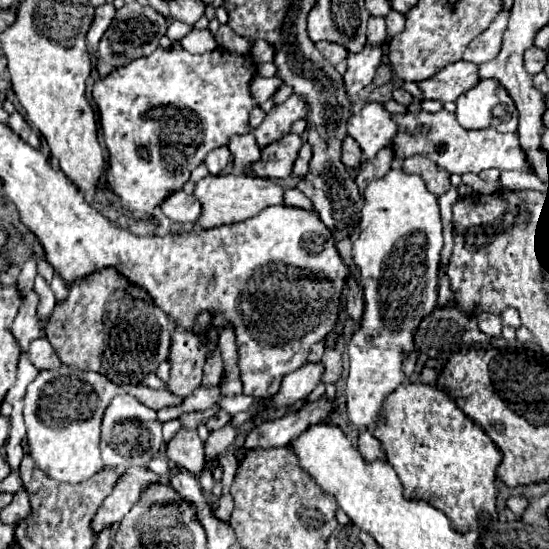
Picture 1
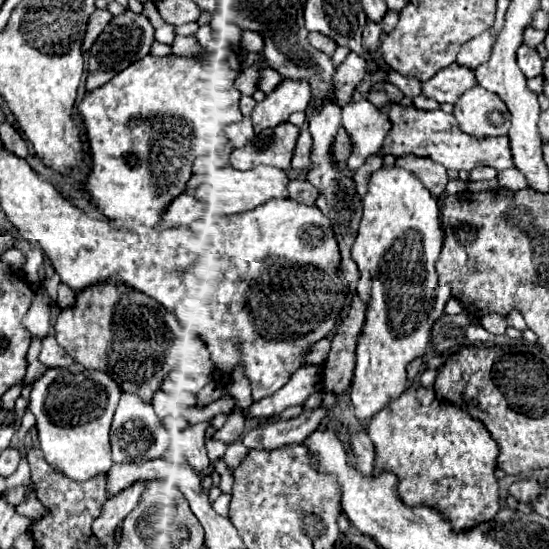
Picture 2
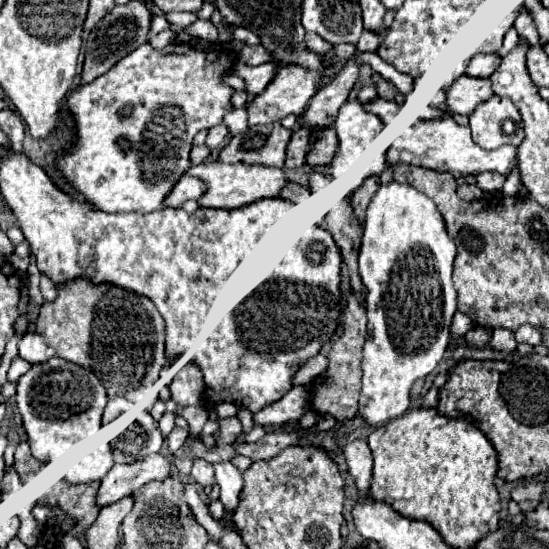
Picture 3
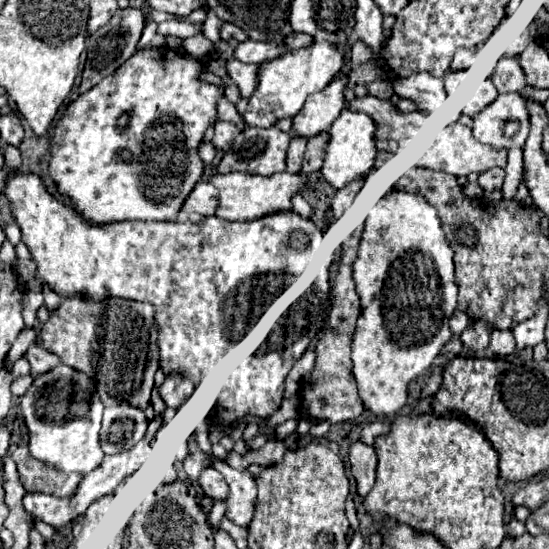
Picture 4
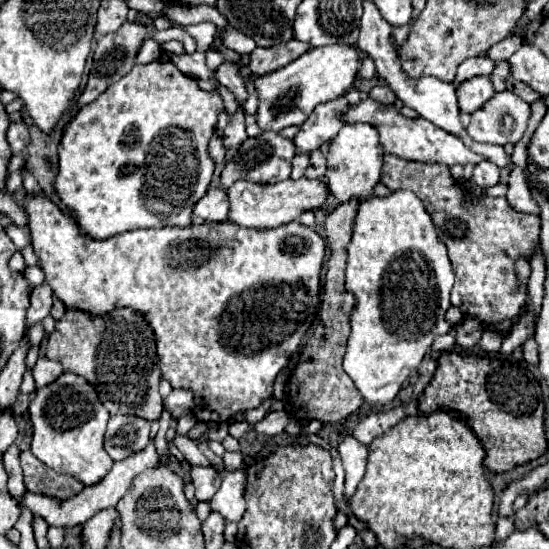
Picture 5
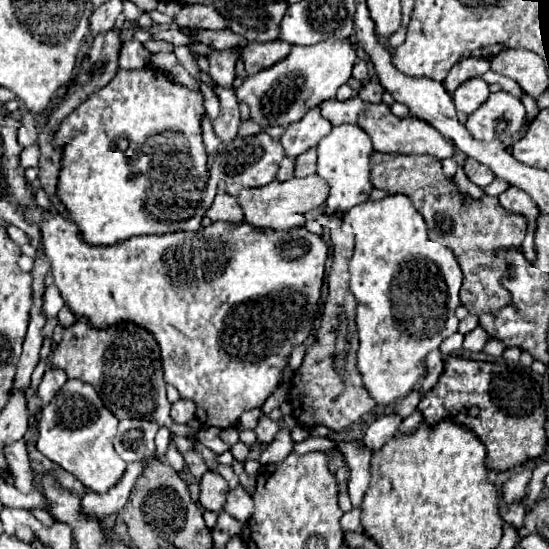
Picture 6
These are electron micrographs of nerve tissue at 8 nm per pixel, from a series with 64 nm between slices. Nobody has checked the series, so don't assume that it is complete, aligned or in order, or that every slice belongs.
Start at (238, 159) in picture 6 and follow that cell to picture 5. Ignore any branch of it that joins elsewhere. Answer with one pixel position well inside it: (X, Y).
(267, 159)

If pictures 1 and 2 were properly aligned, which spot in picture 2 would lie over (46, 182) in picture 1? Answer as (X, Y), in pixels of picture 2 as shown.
(33, 186)

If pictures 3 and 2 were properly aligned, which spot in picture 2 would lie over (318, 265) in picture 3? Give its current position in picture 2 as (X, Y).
(310, 249)

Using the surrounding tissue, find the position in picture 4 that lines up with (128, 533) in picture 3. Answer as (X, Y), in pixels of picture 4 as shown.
(134, 537)

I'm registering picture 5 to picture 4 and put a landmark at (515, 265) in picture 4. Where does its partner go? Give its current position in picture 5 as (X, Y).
(508, 260)

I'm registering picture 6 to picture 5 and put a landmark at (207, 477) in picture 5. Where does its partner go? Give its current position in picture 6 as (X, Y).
(215, 479)

